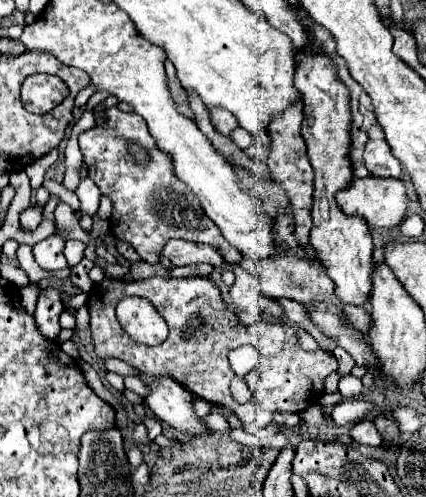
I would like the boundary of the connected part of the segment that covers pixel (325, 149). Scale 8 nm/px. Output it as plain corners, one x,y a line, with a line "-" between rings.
306,24
304,28
312,44
296,54
294,88
300,92
304,102
302,138
308,146
308,158
316,174
312,206
314,228
310,232
310,246
316,250
316,258
326,266
326,274
334,280
336,296
346,304
364,304
372,290
372,236
362,216
346,216
336,202
336,192
350,186
354,180
354,168
350,160
350,92
338,78
334,60
328,54
322,54
320,46
314,44
314,26

